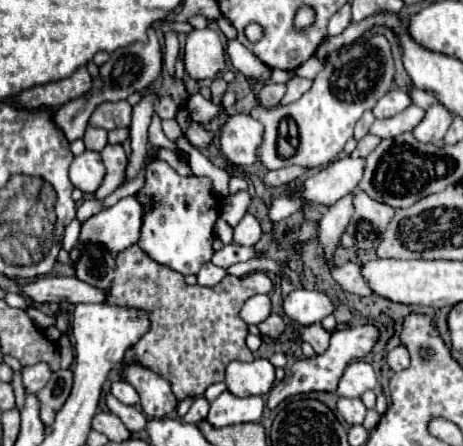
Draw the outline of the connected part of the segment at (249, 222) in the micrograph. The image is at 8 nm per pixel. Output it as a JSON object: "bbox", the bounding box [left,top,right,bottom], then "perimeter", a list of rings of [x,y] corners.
{"bbox":[232,213,262,247],"perimeter":[[[250,213],[244,215],[244,219],[234,227],[234,239],[232,245],[242,245],[242,247],[254,247],[262,237],[262,229],[256,217]]]}

